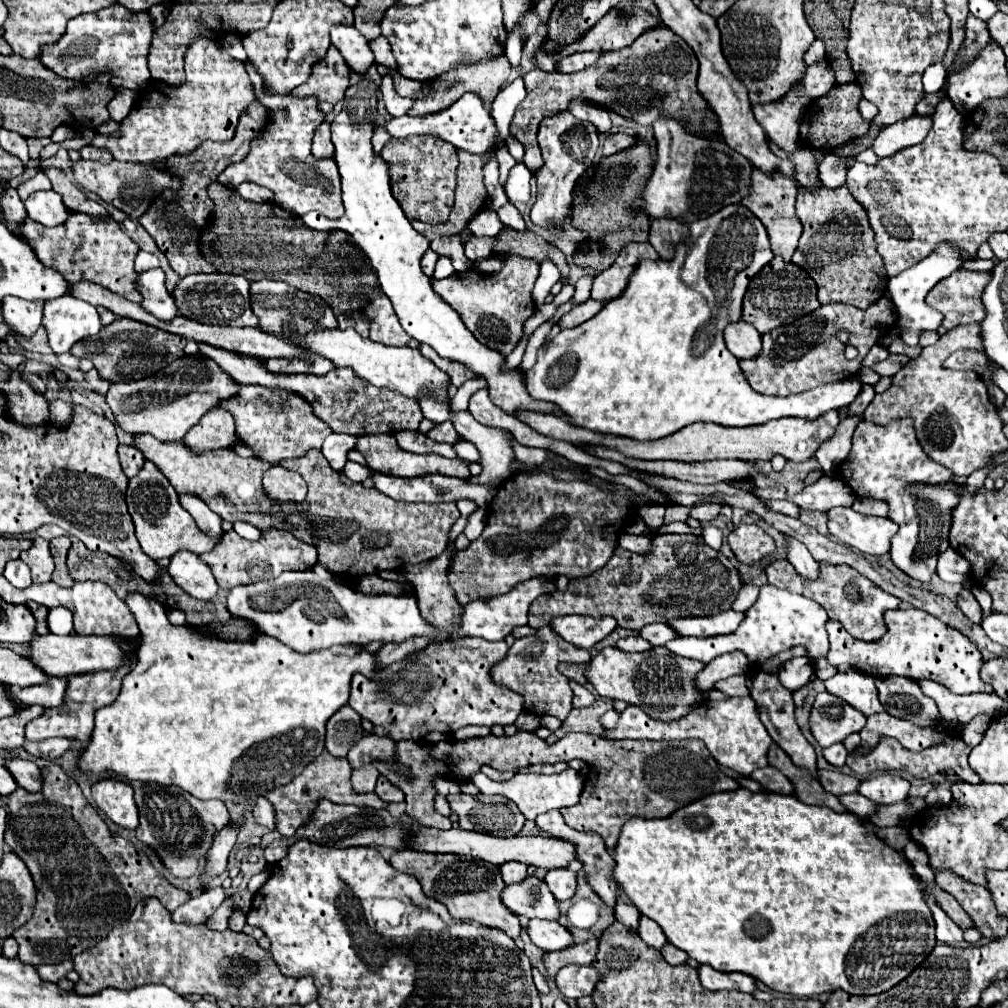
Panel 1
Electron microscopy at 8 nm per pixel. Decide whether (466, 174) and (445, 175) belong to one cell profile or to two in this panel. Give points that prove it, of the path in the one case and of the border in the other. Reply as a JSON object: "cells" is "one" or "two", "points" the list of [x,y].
{"cells":"two","points":[[411,220],[423,221],[427,224],[442,224],[449,219],[449,216],[451,216],[451,210],[453,208],[455,188],[457,186],[459,150]]}

